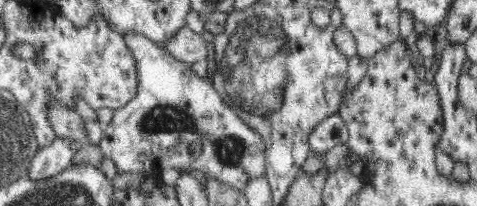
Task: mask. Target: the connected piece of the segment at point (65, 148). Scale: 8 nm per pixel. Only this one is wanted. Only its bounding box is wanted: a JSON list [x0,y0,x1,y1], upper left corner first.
[27,137,77,180]

